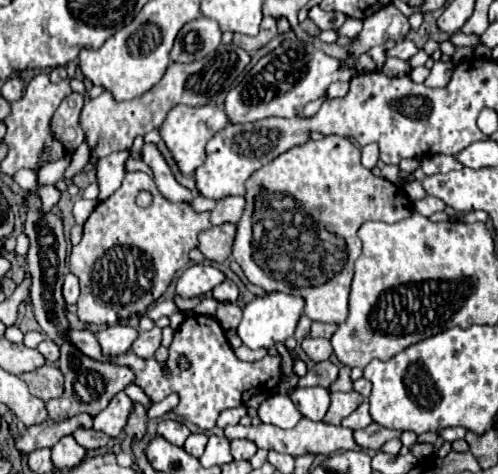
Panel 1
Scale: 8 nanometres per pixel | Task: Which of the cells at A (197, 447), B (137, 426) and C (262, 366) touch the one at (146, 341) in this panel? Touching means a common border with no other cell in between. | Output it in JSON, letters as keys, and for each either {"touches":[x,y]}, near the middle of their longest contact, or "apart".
{"A":"apart","B":"apart","C":{"touches":[140,356]}}

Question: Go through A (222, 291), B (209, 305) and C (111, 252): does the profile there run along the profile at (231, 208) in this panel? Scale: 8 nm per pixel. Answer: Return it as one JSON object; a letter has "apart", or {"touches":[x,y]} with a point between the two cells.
{"A":"apart","B":"apart","C":{"touches":[209,219]}}

